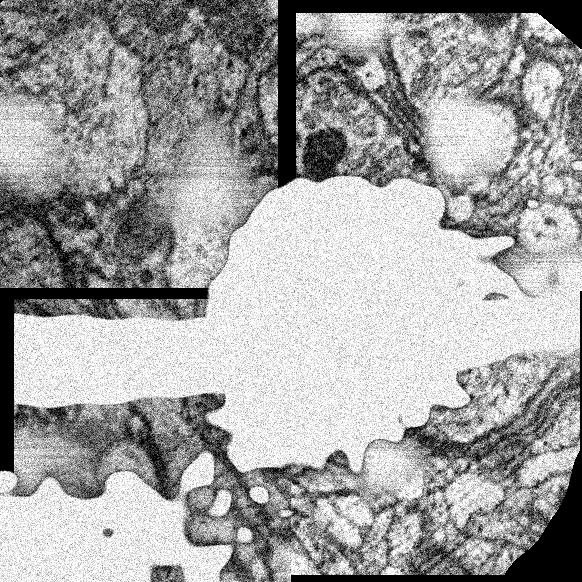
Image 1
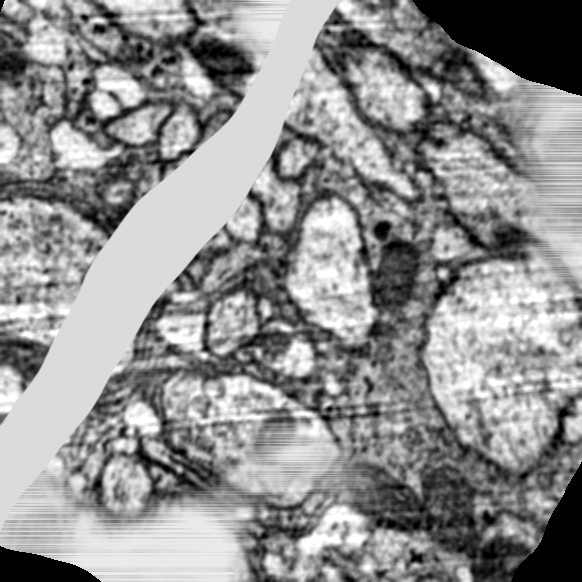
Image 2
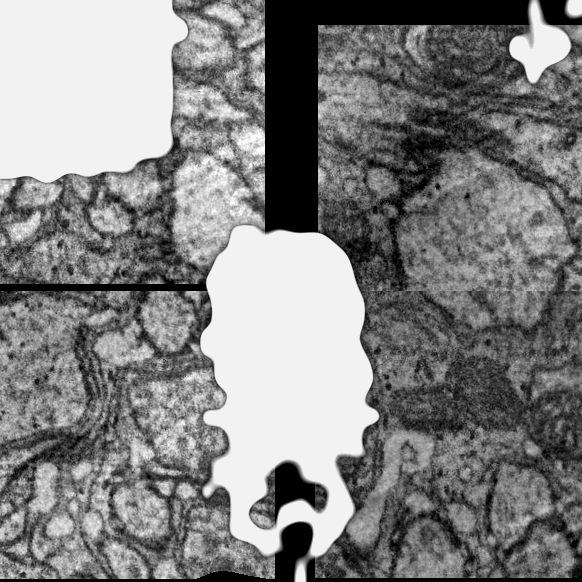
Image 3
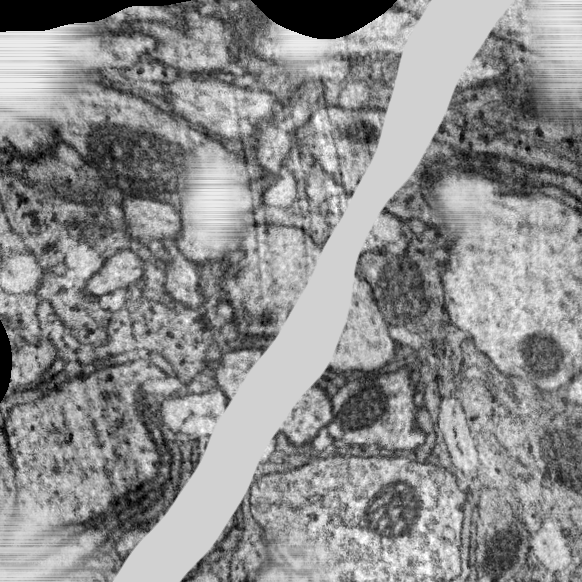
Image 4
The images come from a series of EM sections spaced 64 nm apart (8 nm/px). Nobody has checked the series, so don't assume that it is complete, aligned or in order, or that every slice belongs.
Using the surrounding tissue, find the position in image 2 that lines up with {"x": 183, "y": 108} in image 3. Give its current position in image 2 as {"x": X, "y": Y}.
{"x": 338, "y": 141}

